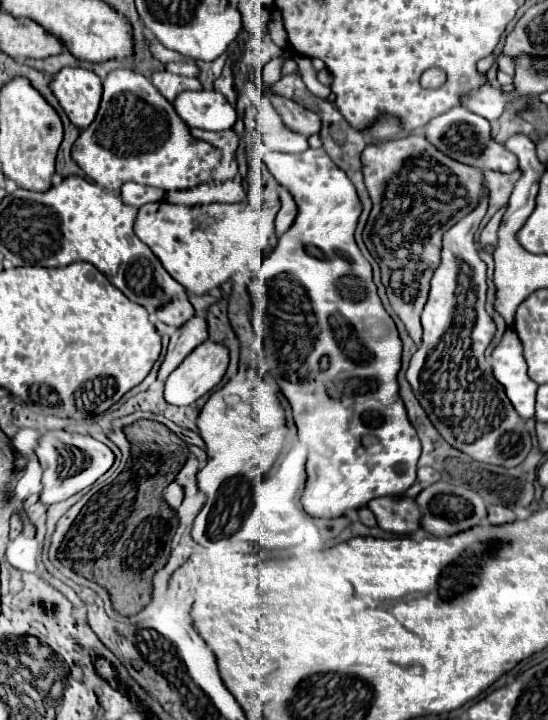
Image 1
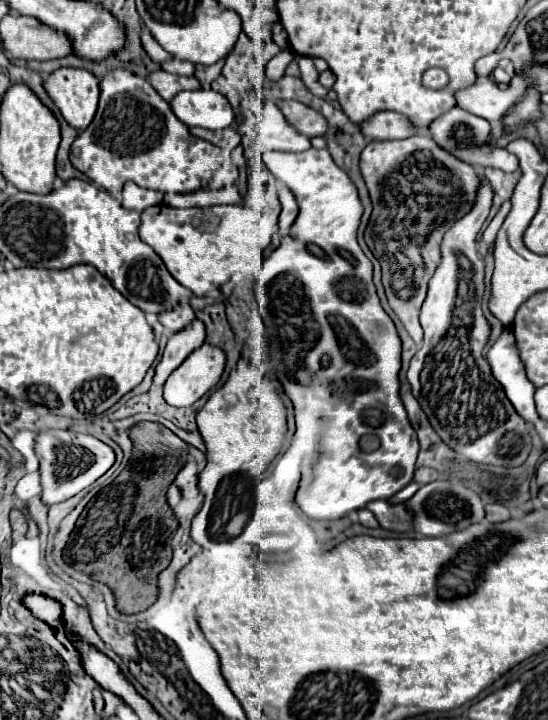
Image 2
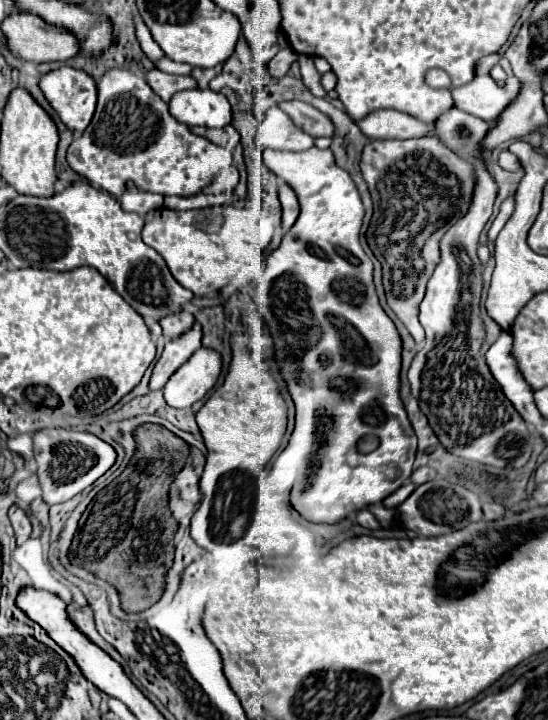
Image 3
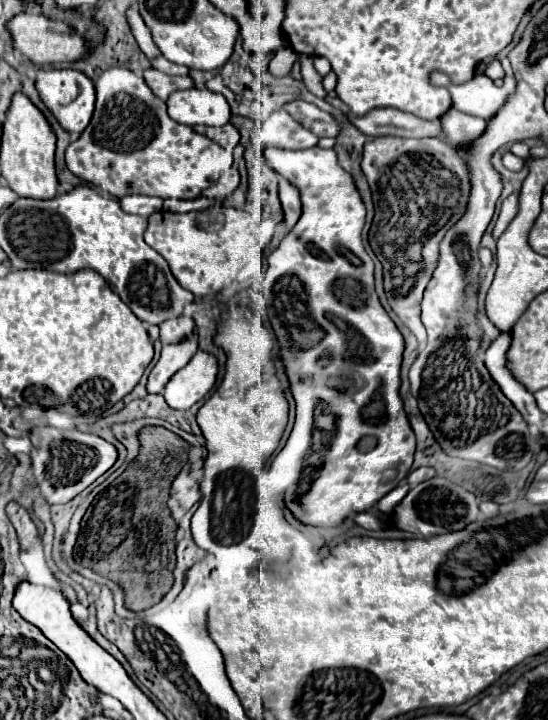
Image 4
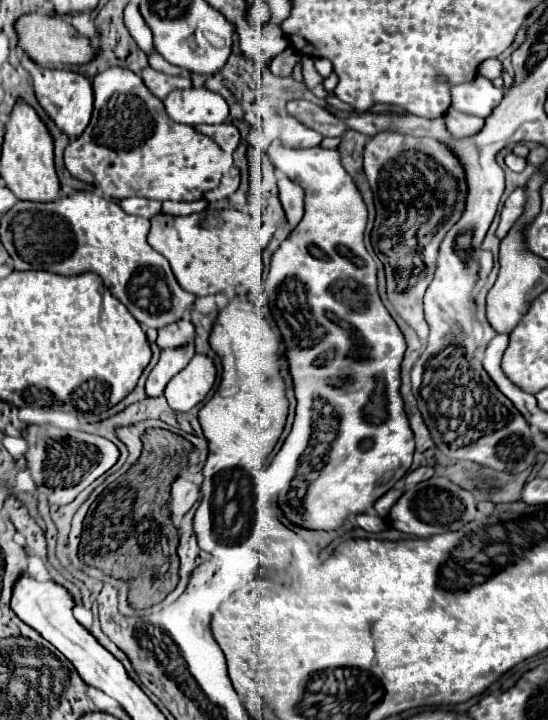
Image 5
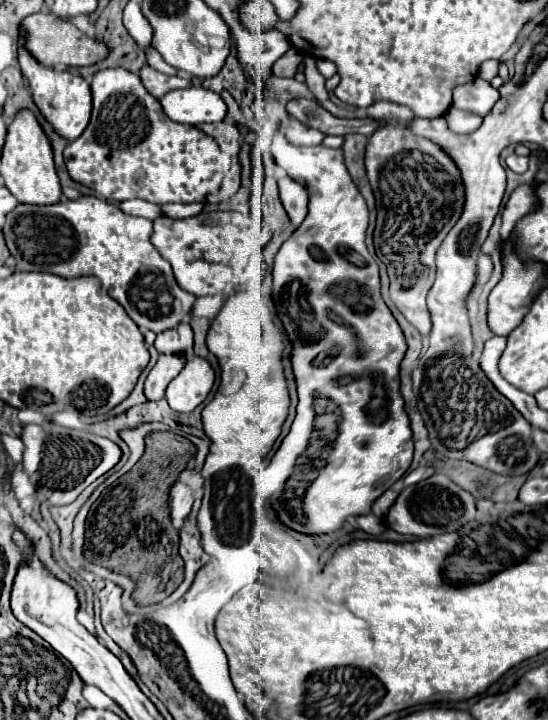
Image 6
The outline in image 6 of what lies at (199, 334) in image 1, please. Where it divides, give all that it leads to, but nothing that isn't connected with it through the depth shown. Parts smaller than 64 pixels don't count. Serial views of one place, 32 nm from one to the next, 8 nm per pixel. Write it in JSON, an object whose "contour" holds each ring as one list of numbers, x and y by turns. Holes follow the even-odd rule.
{"contour":[[160,354,156,366,150,370,146,382,144,382,144,392,148,400,160,400,164,398,164,390,170,384,172,378,180,374,180,370,186,366,188,358,180,358,180,354]]}

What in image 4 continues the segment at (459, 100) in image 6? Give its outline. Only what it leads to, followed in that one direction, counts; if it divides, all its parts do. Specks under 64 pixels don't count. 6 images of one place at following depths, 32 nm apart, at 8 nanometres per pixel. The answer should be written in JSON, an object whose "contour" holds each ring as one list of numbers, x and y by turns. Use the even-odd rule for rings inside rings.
{"contour":[[434,71,430,76,430,82,436,86,445,86,452,94,452,106,460,112,468,112,474,116,480,116,488,122,496,110,504,104,504,98,516,90,516,80,506,78,502,88,484,88,484,86,468,86,468,84,454,85,450,78,440,72]]}

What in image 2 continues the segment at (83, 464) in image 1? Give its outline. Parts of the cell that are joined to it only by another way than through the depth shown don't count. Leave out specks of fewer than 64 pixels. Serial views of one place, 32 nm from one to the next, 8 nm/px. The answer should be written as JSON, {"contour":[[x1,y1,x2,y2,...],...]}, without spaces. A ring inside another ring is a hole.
{"contour":[[46,430,36,438,36,456,42,472,42,502,56,504,92,486,114,464,114,452,110,446,90,434,78,434,70,430]]}

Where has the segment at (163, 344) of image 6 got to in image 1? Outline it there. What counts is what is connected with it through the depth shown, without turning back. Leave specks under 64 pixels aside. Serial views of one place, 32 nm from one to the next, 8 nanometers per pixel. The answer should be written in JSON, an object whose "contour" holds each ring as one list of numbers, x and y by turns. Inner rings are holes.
{"contour":[[174,298,172,302,168,302,168,306,160,306,160,310,154,310,154,314,168,326,178,328,194,316,194,306,188,298]]}

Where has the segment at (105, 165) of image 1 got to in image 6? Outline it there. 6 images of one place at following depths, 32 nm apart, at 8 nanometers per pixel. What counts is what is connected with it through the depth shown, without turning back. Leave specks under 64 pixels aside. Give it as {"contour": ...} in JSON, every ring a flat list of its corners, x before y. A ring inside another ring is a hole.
{"contour":[[108,68,96,72,90,86,94,98,92,120,84,130,84,134,74,142,68,142,64,150,66,168,76,182,100,192,102,198,112,202,142,198,156,204,204,202,206,194,216,192,220,188,220,182,224,178,224,164,222,164,222,152,214,142,214,138,206,136,194,126,172,122,164,114,160,100,148,94,144,84,140,82,140,76,128,74,128,70]]}

